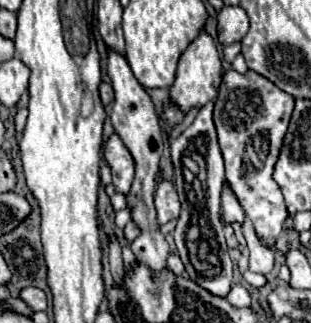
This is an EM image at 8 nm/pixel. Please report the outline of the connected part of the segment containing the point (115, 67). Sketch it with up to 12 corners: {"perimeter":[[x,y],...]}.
{"perimeter":[[109,50],[111,122],[135,160],[127,194],[139,238],[131,250],[153,274],[169,244],[153,204],[163,130],[127,60]]}

